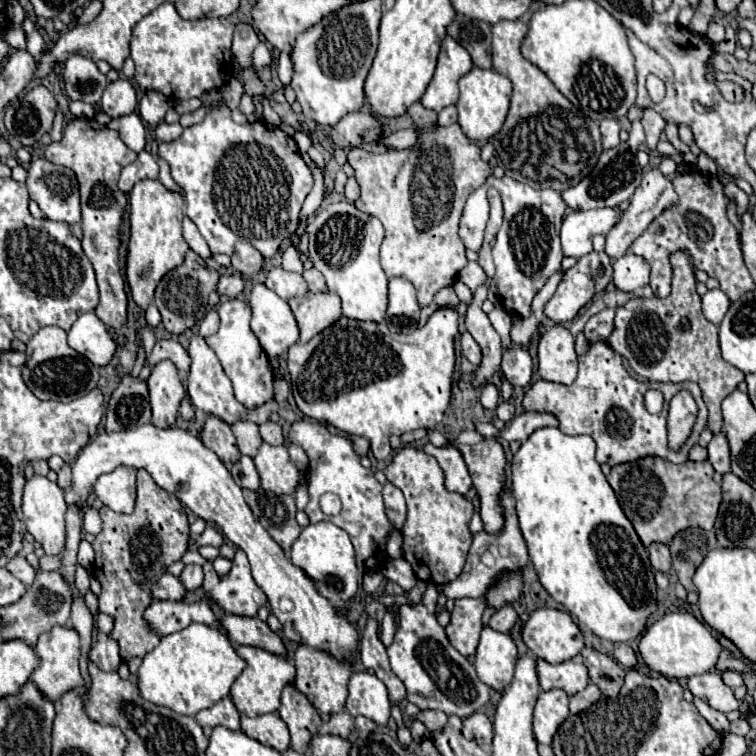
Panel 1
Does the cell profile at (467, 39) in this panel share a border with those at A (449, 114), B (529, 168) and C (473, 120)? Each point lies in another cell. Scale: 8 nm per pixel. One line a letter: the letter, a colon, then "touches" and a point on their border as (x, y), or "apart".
A: apart
B: touches (491, 46)
C: touches (482, 67)

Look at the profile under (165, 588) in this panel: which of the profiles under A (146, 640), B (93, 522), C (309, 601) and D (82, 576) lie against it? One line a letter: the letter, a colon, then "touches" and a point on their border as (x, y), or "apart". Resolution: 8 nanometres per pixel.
A: touches (155, 584)
B: apart
C: apart
D: apart

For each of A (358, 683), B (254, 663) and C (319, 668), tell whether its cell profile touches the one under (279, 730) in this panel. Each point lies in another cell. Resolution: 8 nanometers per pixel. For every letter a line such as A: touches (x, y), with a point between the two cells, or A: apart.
A: apart
B: touches (258, 715)
C: apart

